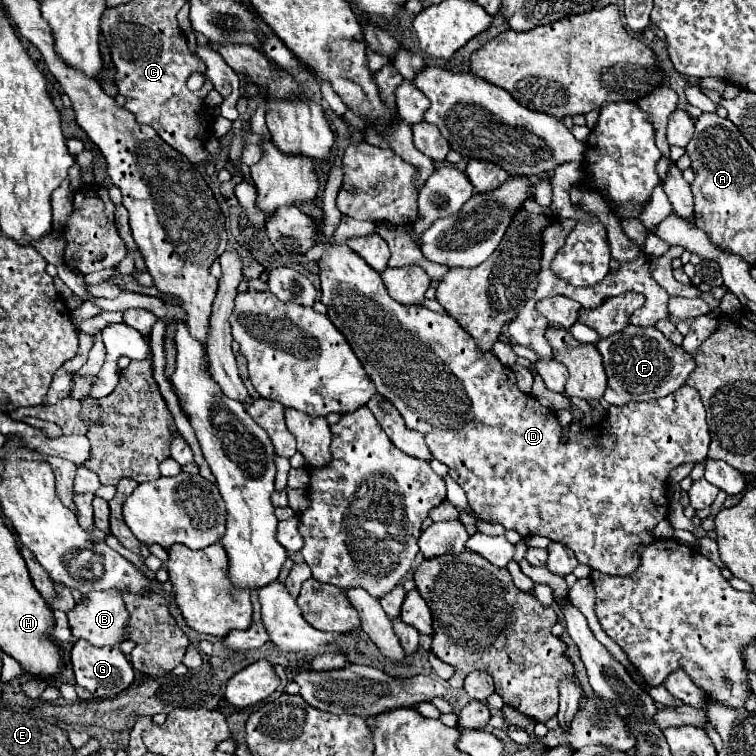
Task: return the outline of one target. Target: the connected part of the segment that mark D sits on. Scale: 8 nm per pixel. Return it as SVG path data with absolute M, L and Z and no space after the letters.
M331 241L331 245L323 253L323 257L317 261L317 265L319 265L319 279L321 279L321 303L327 305L327 317L333 321L333 325L349 341L351 349L355 351L355 355L363 363L367 375L375 383L377 393L385 395L397 407L397 411L405 419L407 429L415 429L415 431L423 433L431 455L437 457L441 463L445 463L453 471L453 475L457 477L457 483L461 485L461 489L467 495L471 511L481 521L499 523L505 529L517 531L523 539L527 539L531 535L541 535L541 537L547 537L551 541L567 543L567 547L571 547L575 551L575 557L577 557L579 563L583 563L583 565L587 565L587 567L591 567L599 573L605 573L605 575L629 575L631 571L637 569L639 547L651 545L655 541L651 531L661 521L661 499L663 499L663 517L667 517L669 497L665 497L665 495L667 495L667 487L669 487L669 483L667 483L669 471L683 465L683 463L689 463L689 461L707 459L709 427L707 427L707 421L705 421L705 407L703 407L703 403L697 395L697 389L683 385L675 393L667 395L665 399L657 399L657 401L649 401L649 403L627 403L623 407L611 405L607 409L605 419L595 423L595 435L593 435L593 427L589 427L589 431L585 429L583 433L571 433L569 429L559 425L555 413L549 407L543 407L537 399L519 391L515 375L509 367L501 365L501 361L495 355L481 355L481 351L477 351L477 347L473 347L473 339L469 339L469 335L465 335L465 331L461 331L461 327L457 327L455 319L451 319L449 315L433 313L433 311L419 307L419 305L401 305L401 303L393 301L389 297L387 289L385 289L381 275L377 271L373 271L345 243L333 243Z

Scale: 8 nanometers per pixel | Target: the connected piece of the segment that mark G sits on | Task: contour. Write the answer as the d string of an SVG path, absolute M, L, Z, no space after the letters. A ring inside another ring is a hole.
M81 639L81 641L75 643L75 647L71 651L71 663L73 663L73 671L75 671L77 685L85 687L87 691L91 691L99 699L117 697L135 679L135 671L133 671L131 663L129 663L129 659L121 653L119 647L99 647L97 649L91 643L85 643Z

